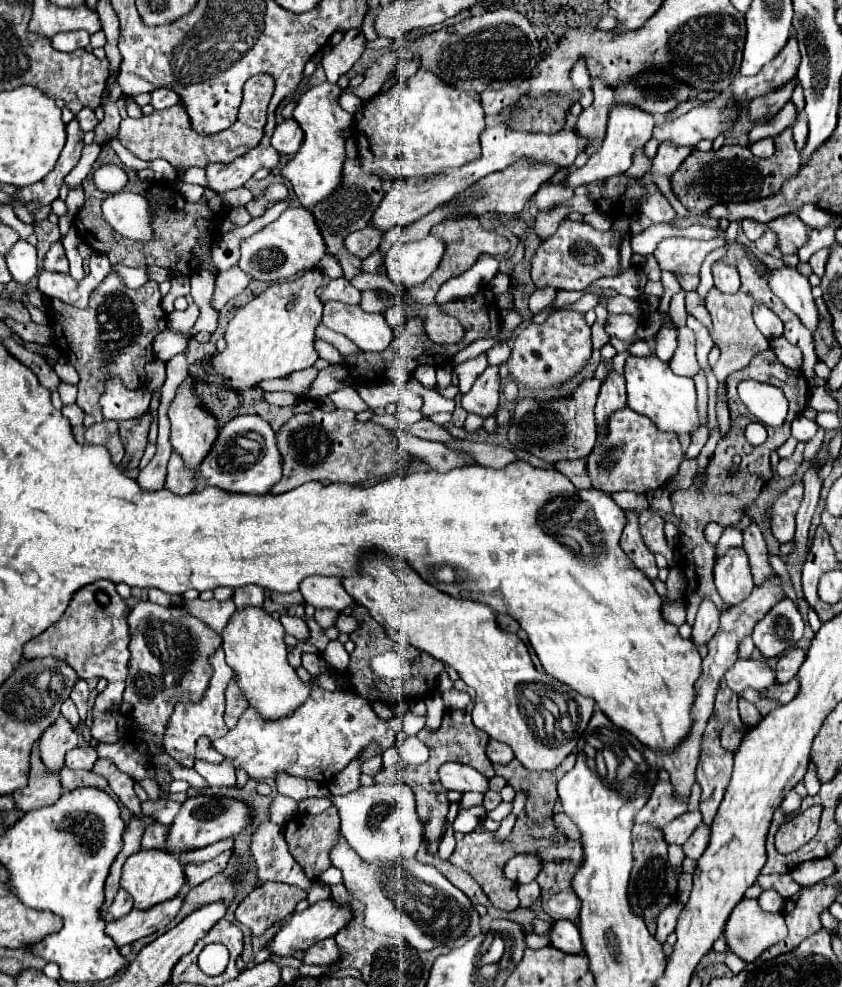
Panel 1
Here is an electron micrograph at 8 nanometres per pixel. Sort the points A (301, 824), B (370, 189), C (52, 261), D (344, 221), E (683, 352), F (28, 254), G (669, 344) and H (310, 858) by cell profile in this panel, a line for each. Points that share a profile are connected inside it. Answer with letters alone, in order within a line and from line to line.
A H
B D
C
E
F
G

